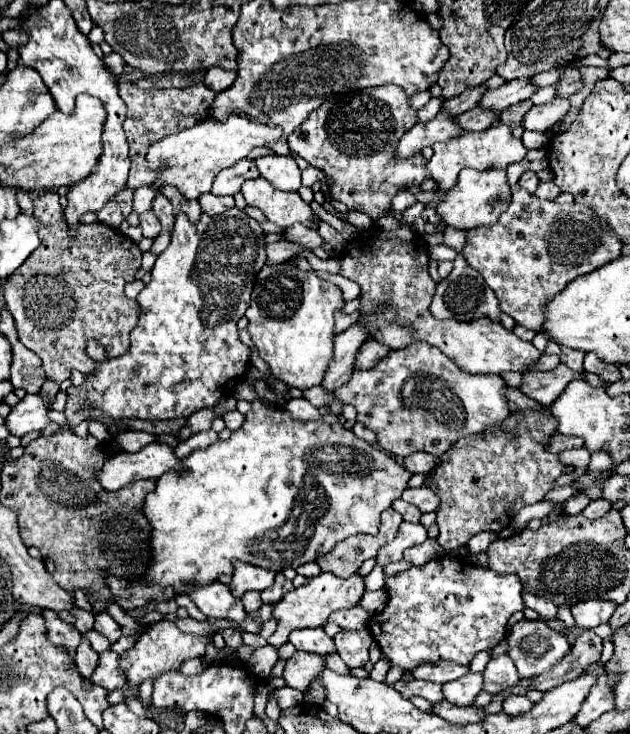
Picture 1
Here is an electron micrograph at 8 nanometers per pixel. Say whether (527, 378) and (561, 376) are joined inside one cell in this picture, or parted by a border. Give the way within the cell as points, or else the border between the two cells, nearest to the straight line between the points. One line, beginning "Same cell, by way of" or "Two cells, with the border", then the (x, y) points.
Same cell, by way of (546, 380)

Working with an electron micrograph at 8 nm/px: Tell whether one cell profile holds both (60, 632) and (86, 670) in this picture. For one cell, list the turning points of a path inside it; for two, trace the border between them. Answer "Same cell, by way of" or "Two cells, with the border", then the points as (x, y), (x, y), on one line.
Two cells, with the border (73, 658), (75, 658), (77, 648), (80, 646), (80, 643), (82, 642), (83, 638)

